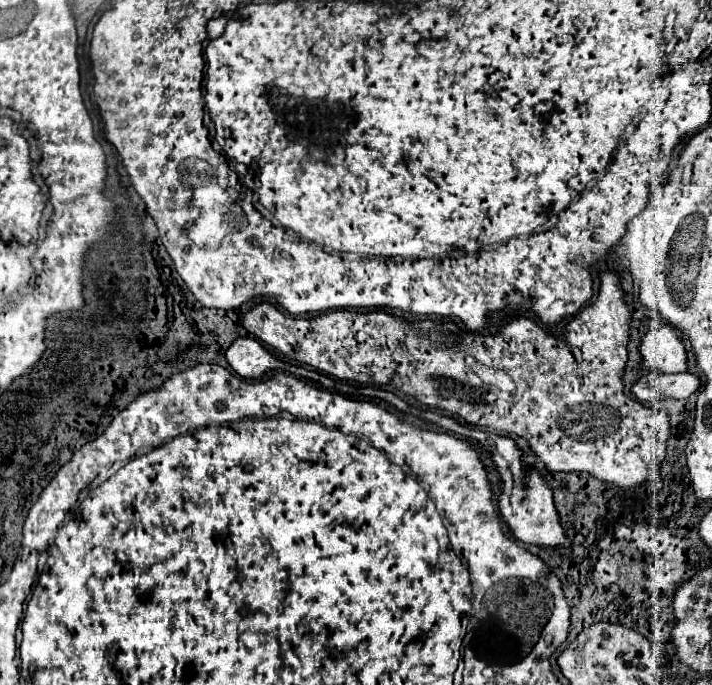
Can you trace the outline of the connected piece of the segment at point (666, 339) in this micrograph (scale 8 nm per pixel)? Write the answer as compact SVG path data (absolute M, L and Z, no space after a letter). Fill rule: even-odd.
M665 325L661 329L649 329L643 335L639 353L641 353L643 365L649 371L681 373L687 369L685 347L681 343L677 329L673 329L671 325Z

